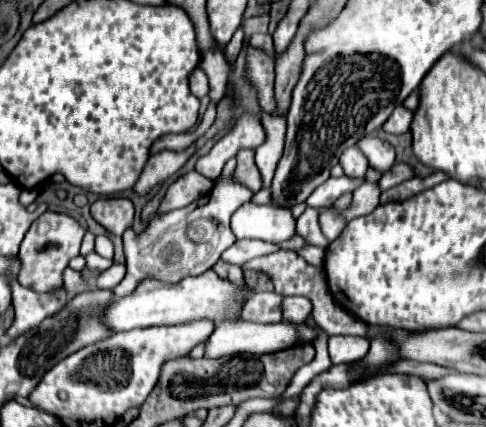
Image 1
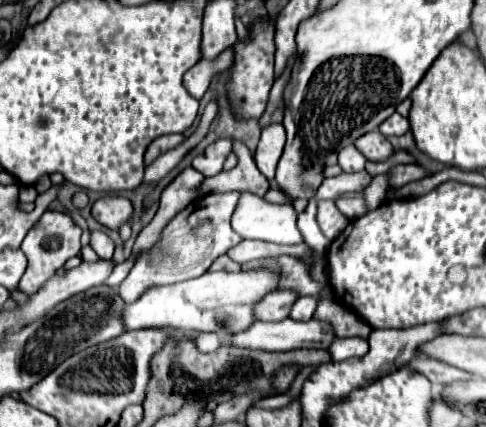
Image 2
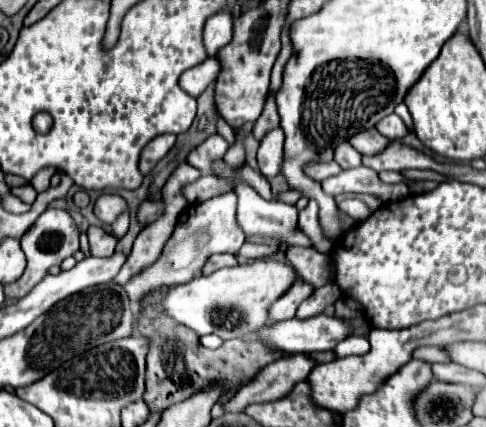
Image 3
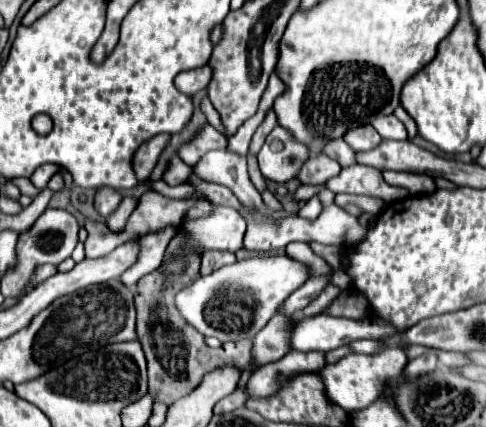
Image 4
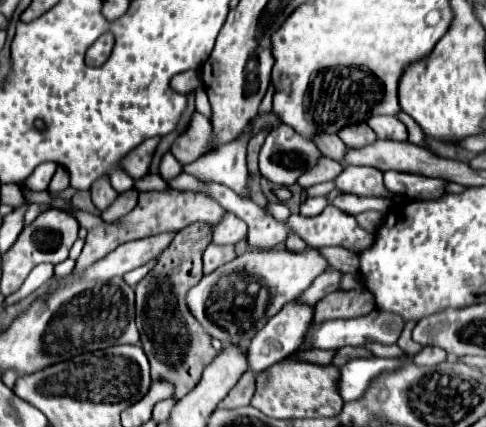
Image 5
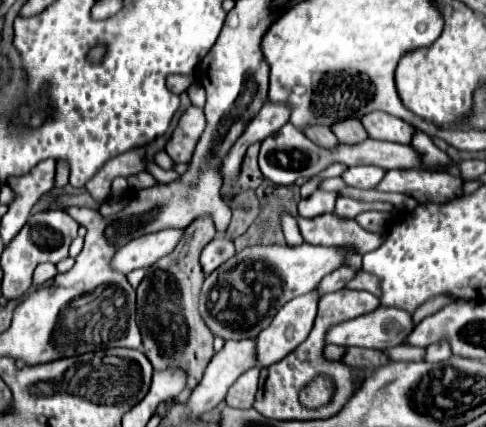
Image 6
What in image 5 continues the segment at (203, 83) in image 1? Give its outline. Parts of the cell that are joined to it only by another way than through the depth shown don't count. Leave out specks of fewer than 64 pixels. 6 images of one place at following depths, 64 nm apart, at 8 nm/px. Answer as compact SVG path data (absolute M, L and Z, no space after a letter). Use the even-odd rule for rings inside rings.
M188 70L188 72L182 72L182 74L176 74L172 80L170 80L170 88L178 94L188 94L192 92L194 88L198 88L202 84L198 72L194 70Z

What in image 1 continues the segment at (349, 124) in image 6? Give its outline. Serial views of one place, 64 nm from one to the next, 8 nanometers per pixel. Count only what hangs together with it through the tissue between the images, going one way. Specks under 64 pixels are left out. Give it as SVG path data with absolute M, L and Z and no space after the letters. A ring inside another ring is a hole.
M364 136L364 140L360 140L358 148L364 152L364 156L368 158L372 168L386 172L394 166L394 148L390 142L380 140L376 136Z

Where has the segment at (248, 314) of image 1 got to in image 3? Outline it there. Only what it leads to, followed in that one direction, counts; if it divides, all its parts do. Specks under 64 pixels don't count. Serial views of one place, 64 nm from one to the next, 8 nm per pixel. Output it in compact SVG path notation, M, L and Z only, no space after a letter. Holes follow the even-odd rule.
M296 282L282 298L278 298L272 308L270 308L270 322L280 322L280 320L288 320L288 318L294 318L298 306L308 298L312 296L316 288L308 282Z

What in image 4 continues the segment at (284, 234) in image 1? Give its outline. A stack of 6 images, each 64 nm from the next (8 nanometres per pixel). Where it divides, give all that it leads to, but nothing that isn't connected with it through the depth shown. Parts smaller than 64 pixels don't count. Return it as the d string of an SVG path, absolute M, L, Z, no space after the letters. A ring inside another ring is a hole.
M228 146L204 154L200 158L200 164L192 166L192 170L200 180L222 184L222 186L230 188L246 208L256 210L258 218L262 218L262 216L272 216L272 218L292 216L290 212L272 212L262 202L262 196L258 194L258 190L254 188L254 184L248 178L246 156L236 156L234 152L228 152Z

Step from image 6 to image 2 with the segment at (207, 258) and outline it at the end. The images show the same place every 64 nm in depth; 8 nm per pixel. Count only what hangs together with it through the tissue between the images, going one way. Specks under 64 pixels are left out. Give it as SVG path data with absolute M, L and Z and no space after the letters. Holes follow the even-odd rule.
M224 254L224 256L220 256L220 258L216 258L216 260L212 262L210 270L228 270L228 272L238 272L238 270L240 270L240 264L234 262L232 258L228 258L228 256Z

